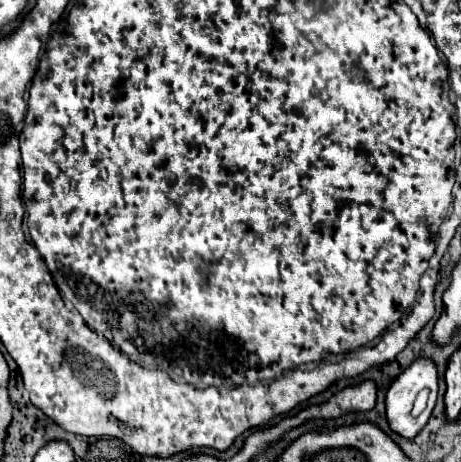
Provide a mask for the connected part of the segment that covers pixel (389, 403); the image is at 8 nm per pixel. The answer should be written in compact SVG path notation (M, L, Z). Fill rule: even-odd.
M419 358L415 360L393 384L391 388L387 390L387 398L385 398L385 412L387 412L387 422L389 422L389 428L403 436L403 438L415 438L421 428L427 424L429 416L431 416L431 410L435 406L435 400L437 400L437 370L435 370L435 364L427 358ZM423 388L429 388L429 398L427 398L427 408L421 412L421 416L413 418L411 416L411 408L413 408L413 402L415 402L415 396L419 394L419 390Z

